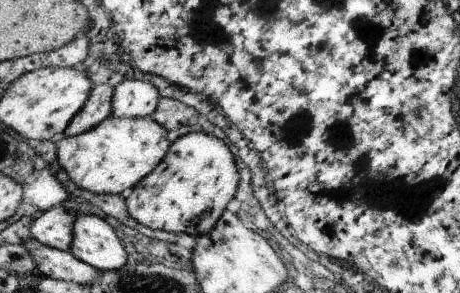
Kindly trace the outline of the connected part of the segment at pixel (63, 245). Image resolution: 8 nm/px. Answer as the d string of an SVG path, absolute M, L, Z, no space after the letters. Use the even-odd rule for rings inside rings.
M49 208L37 220L31 222L31 238L39 240L49 248L57 248L63 252L71 250L71 216L61 208Z

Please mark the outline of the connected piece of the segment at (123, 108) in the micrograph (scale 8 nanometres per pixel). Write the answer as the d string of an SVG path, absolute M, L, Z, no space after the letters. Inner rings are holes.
M125 80L113 88L111 114L115 118L149 118L159 104L159 90L143 80Z

